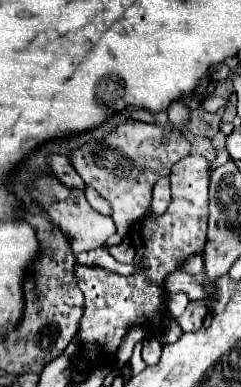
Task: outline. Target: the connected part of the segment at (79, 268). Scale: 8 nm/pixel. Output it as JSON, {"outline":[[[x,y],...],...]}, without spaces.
{"outline":[[[202,155],[186,157],[178,161],[172,169],[172,201],[164,215],[152,215],[146,211],[146,217],[134,223],[136,237],[136,271],[128,277],[112,273],[102,267],[76,265],[78,287],[84,293],[84,315],[80,319],[80,331],[76,335],[78,353],[70,359],[80,359],[88,369],[108,367],[116,359],[116,351],[122,343],[122,337],[132,325],[150,325],[162,317],[166,307],[166,289],[164,279],[172,271],[180,269],[182,263],[194,255],[202,253],[206,245],[206,227],[208,227],[208,181],[210,181],[210,163]]]}

